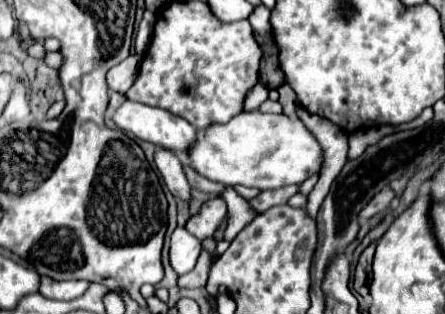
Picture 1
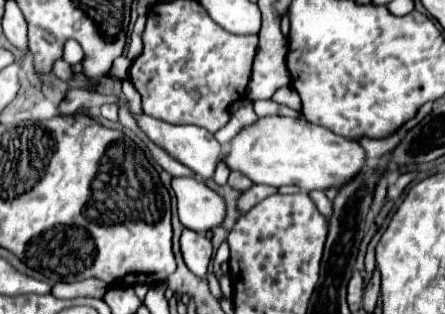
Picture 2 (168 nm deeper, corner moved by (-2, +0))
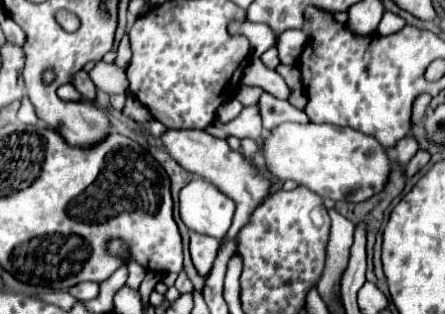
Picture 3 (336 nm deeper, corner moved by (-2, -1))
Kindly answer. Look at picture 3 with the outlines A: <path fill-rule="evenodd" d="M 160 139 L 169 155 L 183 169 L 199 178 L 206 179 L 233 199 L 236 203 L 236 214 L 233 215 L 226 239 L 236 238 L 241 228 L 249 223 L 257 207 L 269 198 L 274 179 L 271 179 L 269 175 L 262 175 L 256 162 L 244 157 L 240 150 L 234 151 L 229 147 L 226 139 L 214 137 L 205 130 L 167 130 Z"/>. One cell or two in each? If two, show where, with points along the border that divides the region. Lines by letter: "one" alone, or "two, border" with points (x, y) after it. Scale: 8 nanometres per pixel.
A: one

